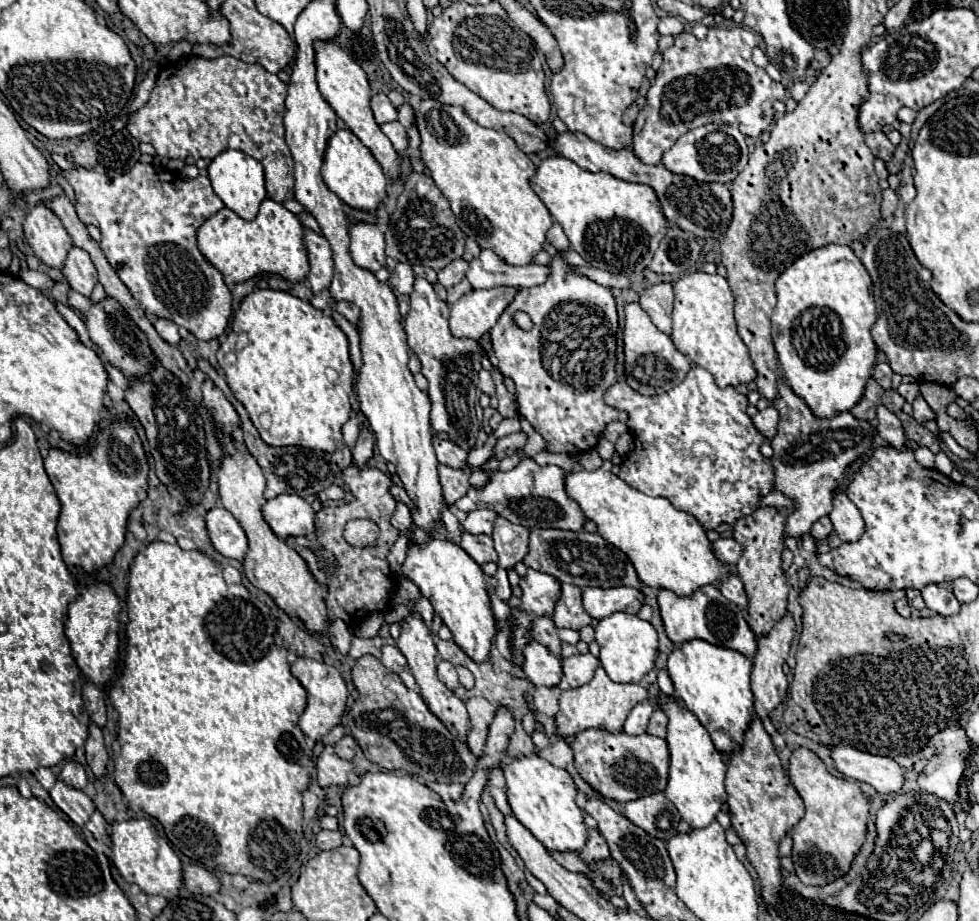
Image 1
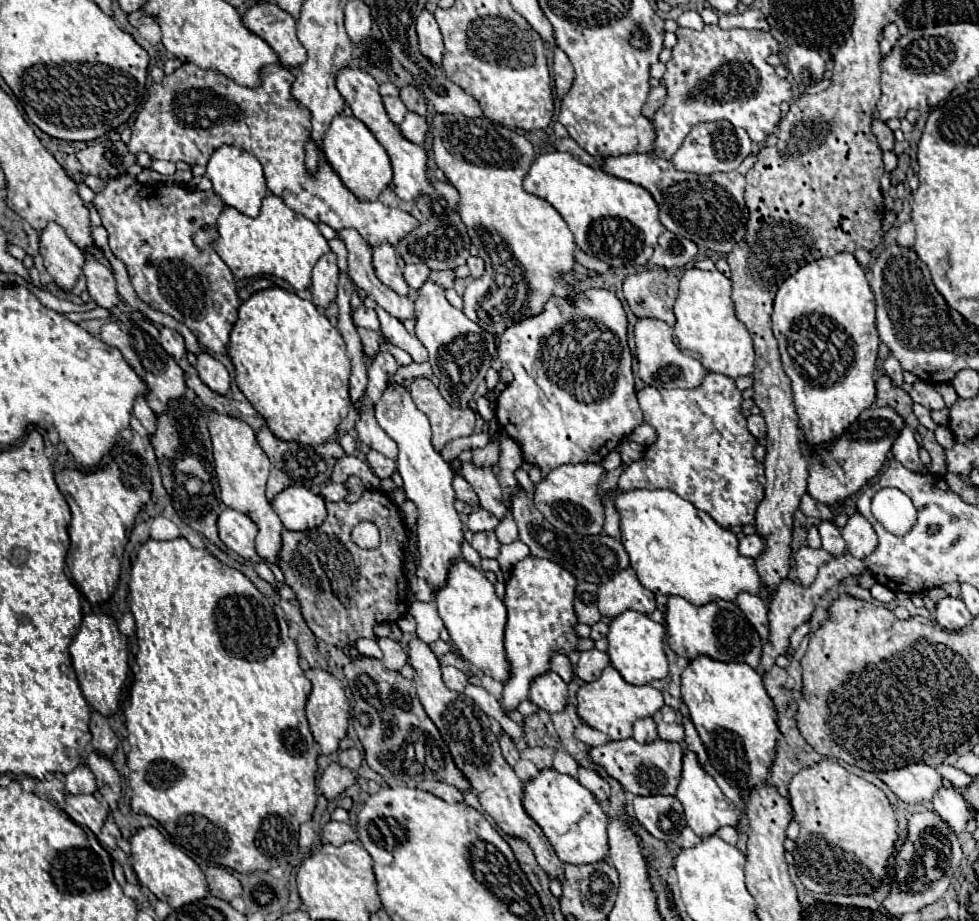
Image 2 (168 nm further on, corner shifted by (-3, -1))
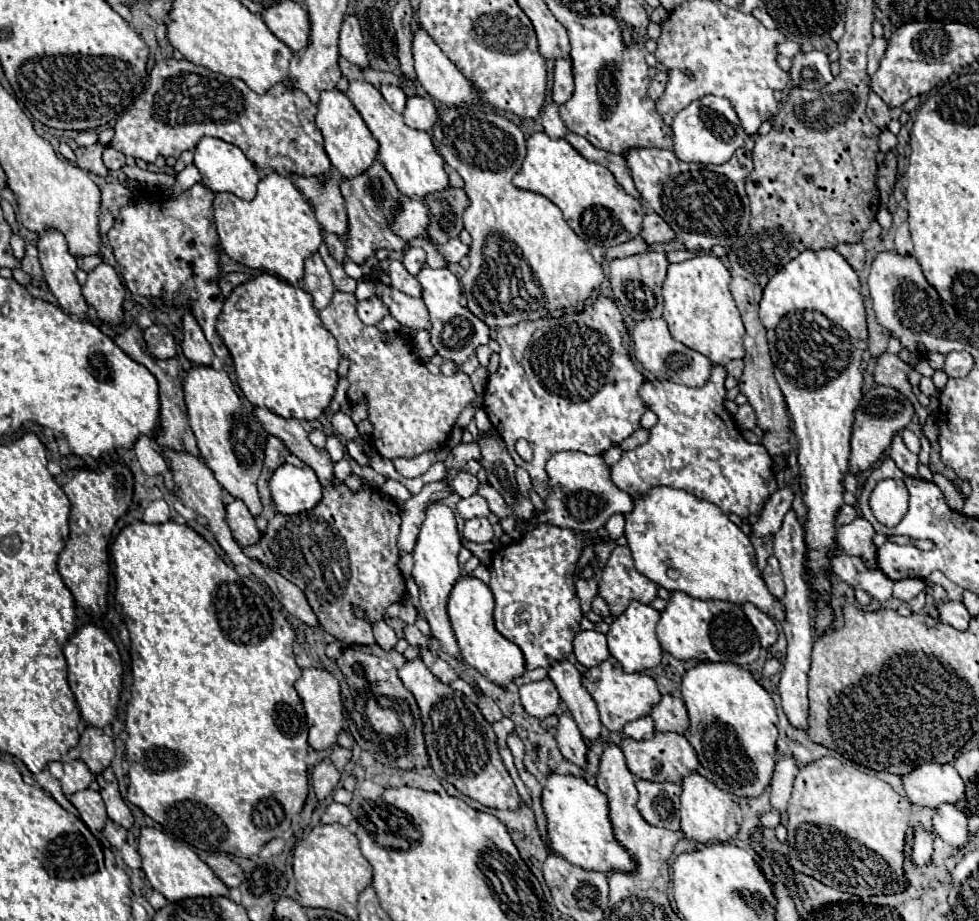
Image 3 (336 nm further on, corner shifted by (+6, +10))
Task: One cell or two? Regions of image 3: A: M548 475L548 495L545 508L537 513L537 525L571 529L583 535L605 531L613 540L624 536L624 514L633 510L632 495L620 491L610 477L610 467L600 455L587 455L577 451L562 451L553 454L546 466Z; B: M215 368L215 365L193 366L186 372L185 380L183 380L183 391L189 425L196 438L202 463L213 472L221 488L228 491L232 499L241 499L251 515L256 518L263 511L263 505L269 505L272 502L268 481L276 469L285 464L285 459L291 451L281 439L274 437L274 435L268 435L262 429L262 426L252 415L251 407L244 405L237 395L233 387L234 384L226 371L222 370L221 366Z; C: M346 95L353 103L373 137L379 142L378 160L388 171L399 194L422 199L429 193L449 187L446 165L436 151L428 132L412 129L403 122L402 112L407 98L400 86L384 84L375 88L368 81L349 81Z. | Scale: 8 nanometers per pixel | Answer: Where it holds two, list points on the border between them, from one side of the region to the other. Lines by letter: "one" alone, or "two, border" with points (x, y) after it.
A: two, border (623, 514), (615, 512), (604, 523), (603, 530)
B: two, border (268, 435), (263, 448), (262, 467), (256, 480), (257, 494), (263, 504)
C: two, border (378, 88), (377, 90), (385, 102), (401, 114)

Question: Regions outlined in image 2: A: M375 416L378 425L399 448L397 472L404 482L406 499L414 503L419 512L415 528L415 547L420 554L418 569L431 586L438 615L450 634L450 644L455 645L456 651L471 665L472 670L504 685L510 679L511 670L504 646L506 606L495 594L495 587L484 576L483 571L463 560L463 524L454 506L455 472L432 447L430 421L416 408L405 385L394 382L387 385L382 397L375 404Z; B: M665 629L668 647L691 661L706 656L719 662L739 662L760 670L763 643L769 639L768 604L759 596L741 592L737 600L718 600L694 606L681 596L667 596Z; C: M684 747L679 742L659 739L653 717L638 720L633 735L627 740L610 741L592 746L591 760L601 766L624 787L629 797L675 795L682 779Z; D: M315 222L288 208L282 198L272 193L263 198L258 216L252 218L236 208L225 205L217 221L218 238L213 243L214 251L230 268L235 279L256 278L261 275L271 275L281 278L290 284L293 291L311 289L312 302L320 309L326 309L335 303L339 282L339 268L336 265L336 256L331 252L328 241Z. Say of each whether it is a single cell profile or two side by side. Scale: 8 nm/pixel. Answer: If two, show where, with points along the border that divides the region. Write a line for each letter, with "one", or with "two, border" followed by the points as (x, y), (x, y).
A: two, border (462, 559), (459, 558), (449, 568), (445, 584), (435, 595)
B: two, border (735, 601), (749, 622), (763, 642)
C: two, border (631, 737), (640, 743), (648, 743), (658, 739)
D: two, border (329, 251), (314, 264), (311, 270), (311, 288)

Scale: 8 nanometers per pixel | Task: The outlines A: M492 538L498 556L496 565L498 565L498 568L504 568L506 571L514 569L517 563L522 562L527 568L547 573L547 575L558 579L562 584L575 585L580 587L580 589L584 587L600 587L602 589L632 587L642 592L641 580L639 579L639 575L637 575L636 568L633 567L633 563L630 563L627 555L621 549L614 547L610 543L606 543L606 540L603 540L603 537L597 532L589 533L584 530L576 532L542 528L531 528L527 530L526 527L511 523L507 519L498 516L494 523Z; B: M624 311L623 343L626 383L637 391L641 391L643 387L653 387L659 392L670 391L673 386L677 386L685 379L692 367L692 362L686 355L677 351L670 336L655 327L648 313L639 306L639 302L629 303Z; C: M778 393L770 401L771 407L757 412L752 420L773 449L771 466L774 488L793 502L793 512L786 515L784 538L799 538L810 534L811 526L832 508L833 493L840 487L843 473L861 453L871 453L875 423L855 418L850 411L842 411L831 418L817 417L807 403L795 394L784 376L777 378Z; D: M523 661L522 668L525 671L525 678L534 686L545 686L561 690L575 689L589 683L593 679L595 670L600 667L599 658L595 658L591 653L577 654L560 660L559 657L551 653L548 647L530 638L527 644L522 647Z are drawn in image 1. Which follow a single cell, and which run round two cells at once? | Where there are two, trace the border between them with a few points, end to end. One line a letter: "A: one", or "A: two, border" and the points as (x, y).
A: two, border (530, 530), (527, 553), (522, 561)
B: one
C: two, border (771, 407), (777, 411), (779, 417), (777, 432), (771, 440)
D: two, border (562, 660), (560, 663), (561, 677), (555, 686)

